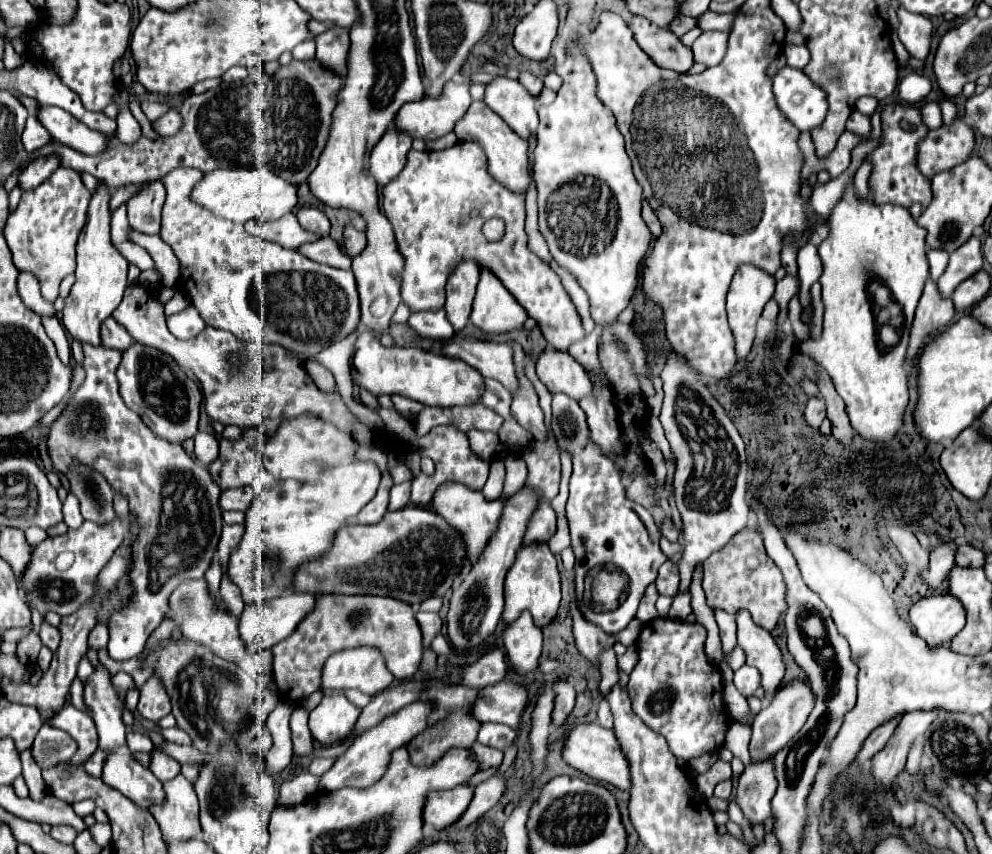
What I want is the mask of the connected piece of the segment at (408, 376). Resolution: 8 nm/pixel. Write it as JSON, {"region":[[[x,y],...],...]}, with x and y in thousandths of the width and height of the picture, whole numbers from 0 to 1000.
{"region":[[[372,386],[362,391],[354,426],[356,447],[370,454],[376,464],[404,461],[428,475],[475,475],[485,468],[485,461],[489,457],[489,443],[485,440],[485,436],[481,436],[467,422],[424,407],[390,407]]]}

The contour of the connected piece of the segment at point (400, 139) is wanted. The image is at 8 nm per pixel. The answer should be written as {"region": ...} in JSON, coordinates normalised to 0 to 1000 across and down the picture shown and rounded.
{"region":[[[392,150],[382,164],[382,169],[376,173],[372,201],[382,215],[382,220],[398,211],[400,204],[406,199],[410,190],[410,178],[414,176],[414,166],[416,164],[408,155]]]}

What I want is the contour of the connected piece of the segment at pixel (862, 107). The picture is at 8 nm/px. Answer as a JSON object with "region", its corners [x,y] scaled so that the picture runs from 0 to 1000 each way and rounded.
{"region":[[[872,112],[872,115],[866,115],[866,117],[862,119],[862,126],[864,126],[866,131],[870,131],[870,133],[878,136],[878,133],[882,131],[884,122],[886,122],[886,119],[884,119],[880,112]]]}

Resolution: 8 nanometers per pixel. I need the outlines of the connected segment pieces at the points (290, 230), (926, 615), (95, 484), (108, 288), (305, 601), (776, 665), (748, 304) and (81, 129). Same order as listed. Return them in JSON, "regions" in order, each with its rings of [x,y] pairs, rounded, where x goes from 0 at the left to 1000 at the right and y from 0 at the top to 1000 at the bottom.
{"regions":[[[[287,251],[281,258],[275,260],[261,260],[261,258],[251,258],[247,262],[247,269],[251,269],[255,276],[261,276],[271,283],[281,283],[287,290],[301,290],[305,283],[316,283],[320,281],[320,274],[307,272],[297,251]]],[[[961,696],[928,700],[918,712],[918,731],[936,756],[949,756],[973,733],[973,712]]],[[[74,541],[68,553],[72,576],[82,588],[82,602],[86,609],[96,614],[110,614],[118,607],[114,597],[114,571],[108,567],[102,553],[86,548],[86,543]]],[[[102,215],[98,227],[92,230],[88,260],[78,283],[76,333],[72,335],[72,342],[66,349],[66,361],[64,361],[64,372],[61,372],[64,382],[72,389],[74,396],[90,400],[90,403],[102,403],[102,396],[100,396],[102,377],[108,370],[112,370],[114,361],[118,361],[128,337],[130,307],[118,295],[118,290],[112,286],[112,279],[110,279],[110,258],[112,258],[110,232],[112,227],[106,215]]],[[[291,693],[289,698],[283,698],[275,703],[271,710],[247,710],[243,724],[241,724],[241,745],[249,759],[249,766],[259,766],[263,761],[275,759],[283,749],[287,749],[303,728],[303,724],[316,714],[318,698],[309,693]]],[[[755,717],[743,719],[743,754],[751,761],[753,778],[765,785],[771,815],[781,815],[791,792],[789,766],[779,745],[759,731]]],[[[749,309],[739,323],[739,330],[733,344],[733,370],[735,370],[735,382],[741,396],[743,422],[751,422],[751,417],[755,415],[759,396],[761,396],[761,379],[769,365],[769,358],[779,349],[779,342],[781,342],[781,326],[773,319],[767,319],[761,311]]],[[[41,122],[37,129],[37,138],[49,152],[53,164],[84,178],[84,180],[102,180],[110,173],[110,162],[98,152],[88,150],[82,141],[74,138],[70,131],[53,124]]]]}

